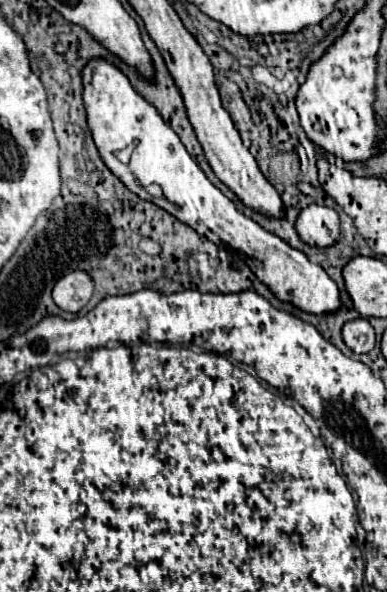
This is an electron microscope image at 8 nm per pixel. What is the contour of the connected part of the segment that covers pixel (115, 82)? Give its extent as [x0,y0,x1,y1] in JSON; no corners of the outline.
[83,59,341,315]

